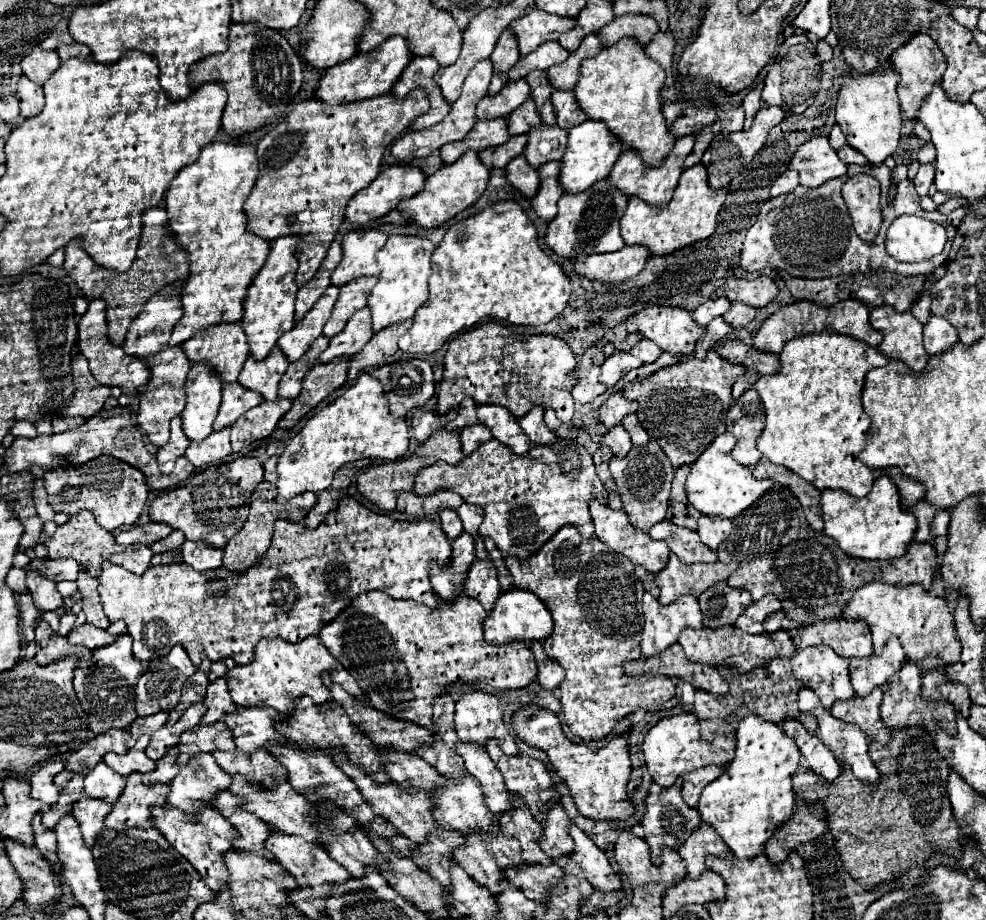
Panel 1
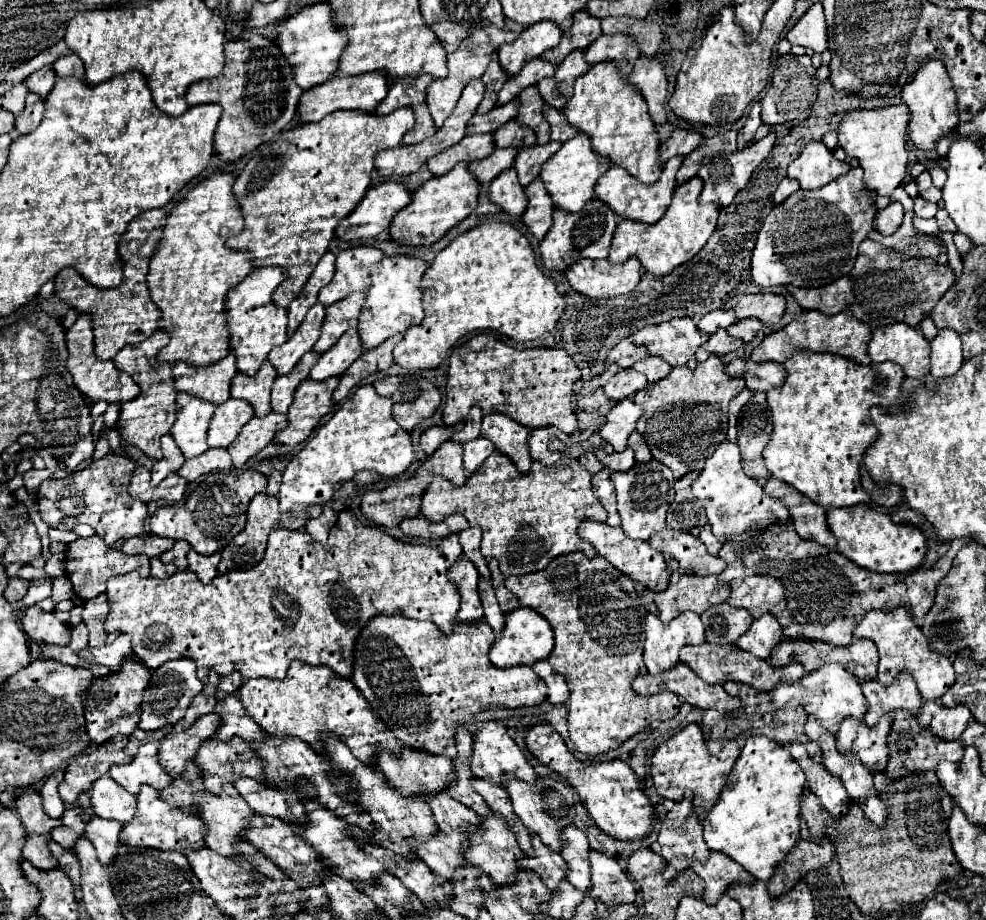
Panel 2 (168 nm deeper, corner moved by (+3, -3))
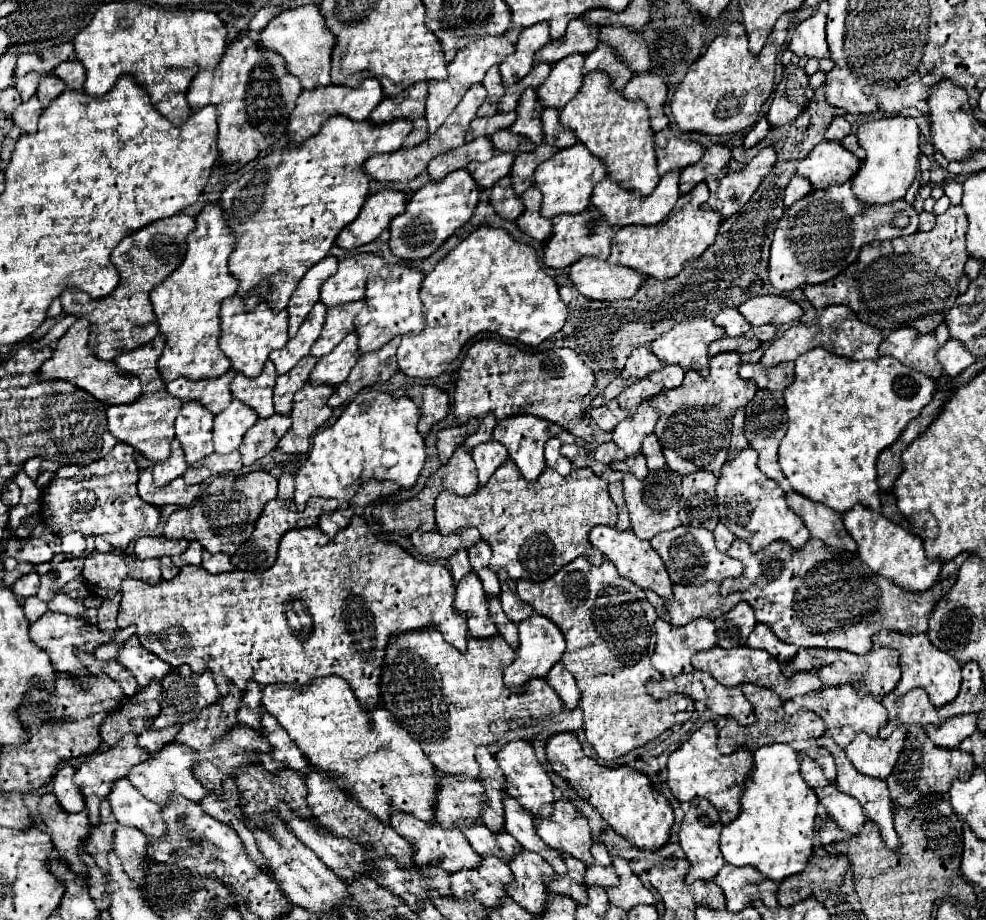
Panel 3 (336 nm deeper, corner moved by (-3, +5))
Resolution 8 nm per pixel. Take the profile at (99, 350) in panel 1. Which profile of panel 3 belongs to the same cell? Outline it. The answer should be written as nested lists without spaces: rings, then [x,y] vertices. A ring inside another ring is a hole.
[[[76,319],[76,323],[62,335],[62,339],[56,341],[52,357],[40,367],[40,379],[44,381],[70,381],[74,387],[88,391],[94,399],[106,403],[106,405],[122,405],[122,403],[134,403],[140,395],[140,381],[132,375],[120,375],[116,365],[112,361],[100,361],[92,355],[88,347],[88,321]]]

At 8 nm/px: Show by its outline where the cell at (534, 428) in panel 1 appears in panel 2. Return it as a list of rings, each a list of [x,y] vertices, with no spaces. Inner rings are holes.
[[[550,427],[530,429],[530,435],[528,435],[528,449],[530,449],[532,459],[540,459],[544,465],[554,465],[562,457],[560,451],[550,451],[548,449],[550,435],[552,435]]]

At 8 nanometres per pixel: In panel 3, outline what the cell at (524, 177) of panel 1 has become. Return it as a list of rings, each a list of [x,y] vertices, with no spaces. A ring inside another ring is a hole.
[[[510,177],[500,179],[500,181],[490,189],[488,201],[492,203],[494,211],[496,211],[502,219],[506,219],[506,221],[516,221],[516,219],[520,217],[520,213],[524,211],[520,197],[514,195],[514,191],[512,191]]]

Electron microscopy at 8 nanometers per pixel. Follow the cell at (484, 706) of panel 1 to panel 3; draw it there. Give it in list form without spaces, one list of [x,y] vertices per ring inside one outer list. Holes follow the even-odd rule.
[[[512,741],[496,755],[496,761],[506,775],[506,783],[508,783],[506,793],[514,797],[518,803],[522,803],[522,807],[526,807],[526,811],[530,811],[534,817],[550,817],[556,803],[554,785],[546,775],[544,767],[540,765],[540,761],[536,759],[532,745],[526,741]]]

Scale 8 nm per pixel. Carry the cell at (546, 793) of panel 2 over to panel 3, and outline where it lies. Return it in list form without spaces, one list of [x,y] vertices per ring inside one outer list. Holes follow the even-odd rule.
[[[560,799],[554,803],[554,813],[550,819],[534,817],[536,831],[542,841],[560,853],[568,853],[586,865],[592,863],[590,847],[592,847],[592,833],[588,827],[586,817],[578,813],[572,801]]]

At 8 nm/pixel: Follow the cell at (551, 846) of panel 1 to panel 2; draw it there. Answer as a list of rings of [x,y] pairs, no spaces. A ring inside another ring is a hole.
[[[576,825],[564,827],[560,833],[562,857],[566,861],[566,879],[580,891],[590,891],[590,863],[588,863],[588,839]]]

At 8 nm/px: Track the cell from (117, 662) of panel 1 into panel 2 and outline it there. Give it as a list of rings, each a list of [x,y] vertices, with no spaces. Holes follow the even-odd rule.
[[[128,659],[120,671],[114,671],[106,677],[96,677],[92,687],[88,687],[88,695],[84,695],[84,715],[86,715],[86,729],[92,743],[100,745],[114,735],[130,735],[138,727],[140,719],[140,697],[144,687],[150,681],[150,671],[144,663],[136,659]]]

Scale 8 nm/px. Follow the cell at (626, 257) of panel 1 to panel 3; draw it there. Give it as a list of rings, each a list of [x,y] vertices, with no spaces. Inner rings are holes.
[[[582,257],[568,267],[568,277],[574,287],[594,301],[622,301],[636,295],[644,275],[630,269],[610,265],[598,257]]]

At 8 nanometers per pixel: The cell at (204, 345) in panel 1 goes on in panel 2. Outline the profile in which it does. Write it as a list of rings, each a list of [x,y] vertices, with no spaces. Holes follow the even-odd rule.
[[[228,349],[228,355],[224,359],[210,363],[208,367],[192,367],[190,363],[176,361],[174,369],[172,369],[172,375],[174,375],[174,381],[176,381],[176,391],[184,391],[184,393],[208,399],[212,403],[224,403],[230,397],[230,381],[238,373],[234,359],[236,359],[234,351]]]

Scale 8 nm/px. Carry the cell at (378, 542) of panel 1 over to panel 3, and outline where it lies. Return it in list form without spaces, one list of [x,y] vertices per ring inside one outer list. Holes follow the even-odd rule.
[[[354,515],[350,525],[344,531],[340,531],[334,539],[328,539],[318,527],[288,531],[280,541],[278,559],[276,559],[274,567],[264,571],[264,573],[230,571],[230,573],[210,575],[204,567],[186,565],[186,567],[180,569],[180,573],[174,579],[160,581],[158,585],[148,585],[148,583],[144,583],[140,579],[126,579],[122,583],[122,603],[120,603],[120,613],[118,613],[118,627],[136,625],[138,633],[140,633],[138,635],[140,643],[148,651],[158,655],[162,661],[170,663],[172,667],[180,667],[180,665],[186,665],[186,663],[190,663],[190,667],[206,667],[206,659],[218,659],[218,675],[214,675],[214,681],[218,685],[220,695],[224,695],[228,691],[228,683],[234,683],[240,691],[246,691],[248,681],[258,681],[260,685],[270,685],[270,683],[298,683],[298,685],[304,685],[304,683],[308,683],[308,681],[312,681],[316,677],[338,675],[350,685],[350,689],[354,691],[354,695],[360,701],[360,705],[366,711],[372,711],[374,707],[380,705],[380,697],[382,697],[382,693],[380,693],[382,659],[386,655],[386,643],[390,643],[390,639],[394,635],[400,635],[402,631],[418,631],[418,629],[424,629],[424,627],[436,627],[450,645],[454,645],[458,651],[466,651],[468,627],[466,627],[466,617],[462,613],[456,613],[456,609],[454,609],[454,587],[456,587],[454,579],[450,577],[450,571],[444,565],[418,561],[410,553],[406,553],[402,547],[398,547],[394,543],[380,541],[376,535],[372,535],[368,523],[362,517]],[[218,579],[226,579],[226,587],[222,587],[222,591],[218,591]]]

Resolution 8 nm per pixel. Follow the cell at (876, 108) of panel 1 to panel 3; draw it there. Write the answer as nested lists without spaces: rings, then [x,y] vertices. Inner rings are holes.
[[[892,117],[874,123],[860,125],[856,131],[858,143],[866,151],[866,159],[852,179],[854,195],[862,205],[886,205],[904,199],[908,187],[918,175],[918,155],[920,155],[920,131],[912,117]]]

